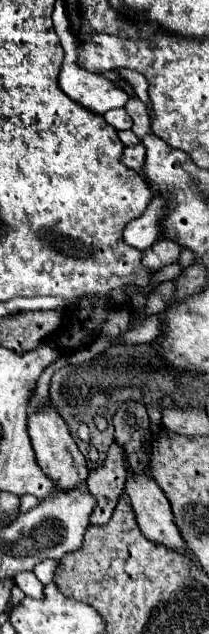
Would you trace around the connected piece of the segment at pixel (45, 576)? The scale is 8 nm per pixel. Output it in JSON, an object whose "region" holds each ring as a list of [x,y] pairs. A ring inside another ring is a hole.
{"region":[[[44,560],[44,562],[40,562],[36,568],[34,568],[34,572],[36,572],[36,576],[38,576],[38,580],[42,582],[42,584],[50,584],[52,582],[52,574],[56,572],[56,566],[58,562],[52,562],[52,560]]]}

